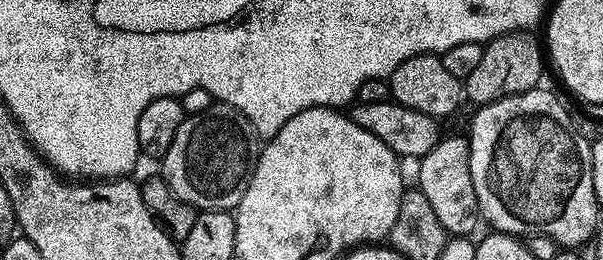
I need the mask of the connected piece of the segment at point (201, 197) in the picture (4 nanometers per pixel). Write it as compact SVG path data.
M215 102L208 109L204 109L204 113L187 115L183 118L180 129L176 129L176 137L172 137L172 145L168 145L168 153L160 160L162 166L160 175L166 180L172 193L180 197L180 201L192 205L199 212L233 212L248 189L248 181L254 172L254 160L257 159L259 150L250 122L227 103Z

